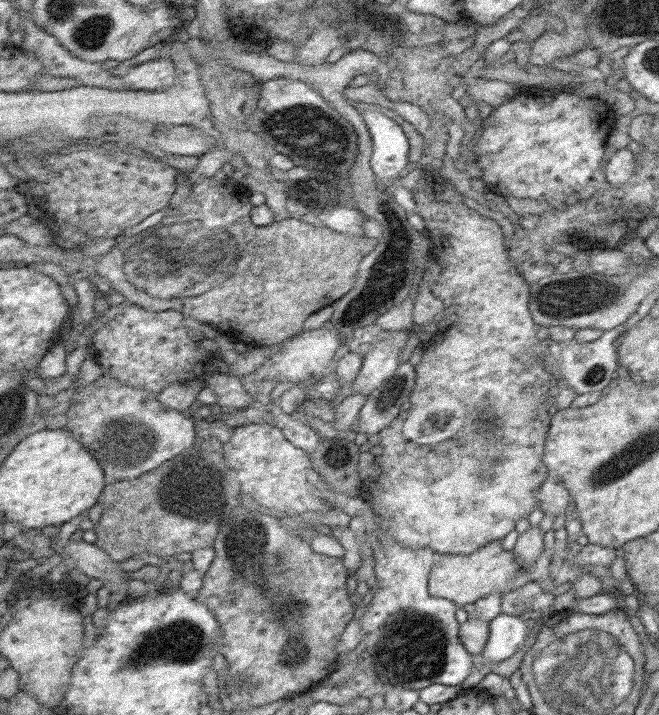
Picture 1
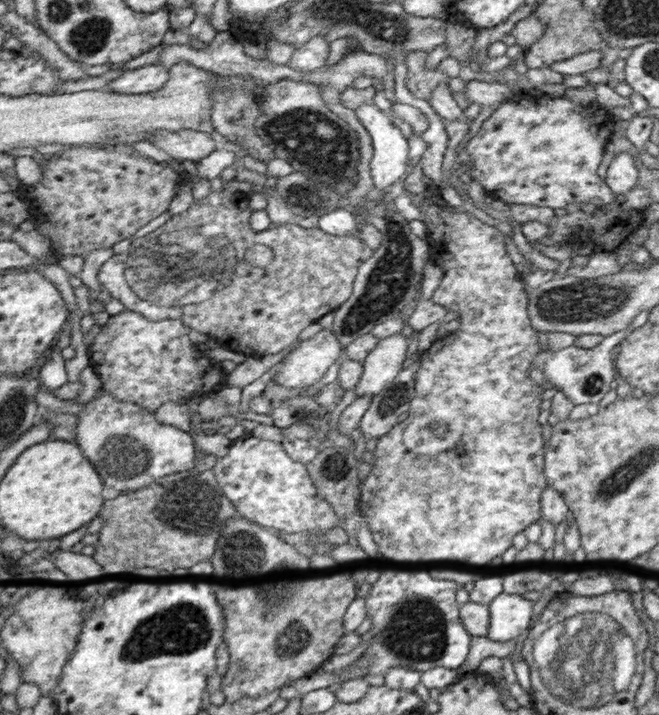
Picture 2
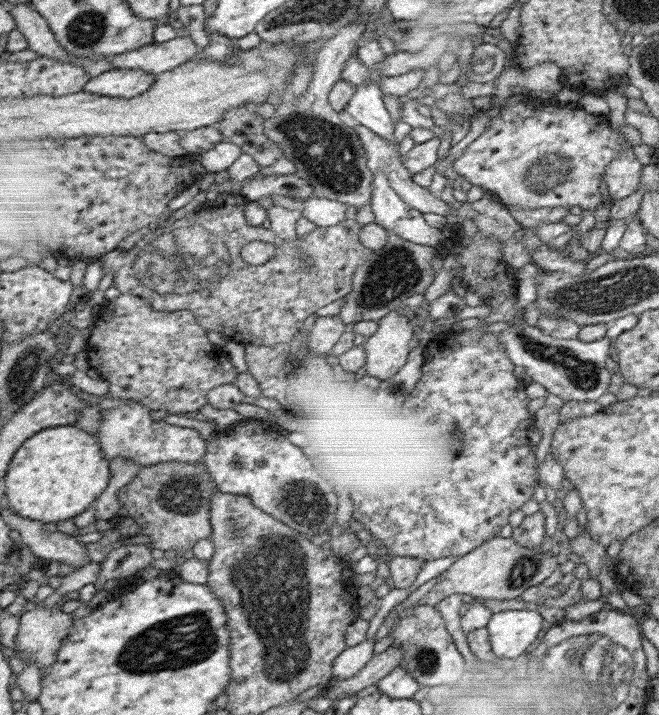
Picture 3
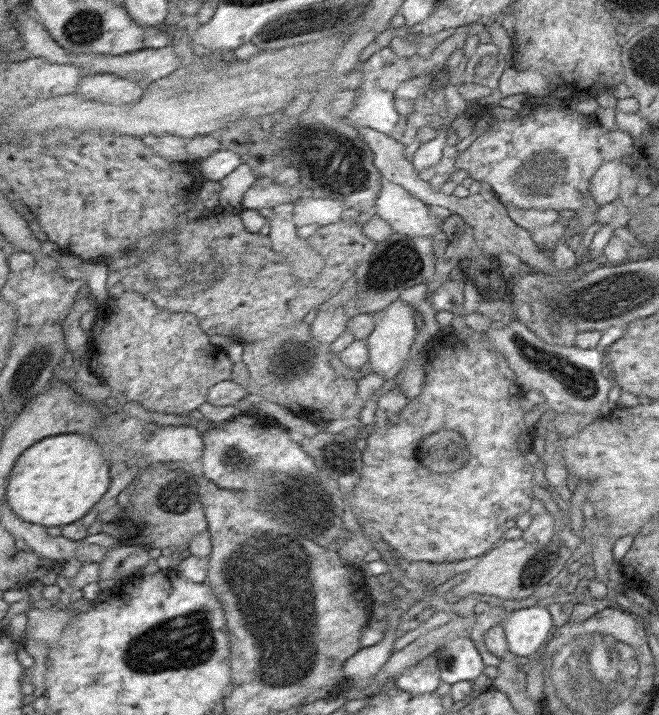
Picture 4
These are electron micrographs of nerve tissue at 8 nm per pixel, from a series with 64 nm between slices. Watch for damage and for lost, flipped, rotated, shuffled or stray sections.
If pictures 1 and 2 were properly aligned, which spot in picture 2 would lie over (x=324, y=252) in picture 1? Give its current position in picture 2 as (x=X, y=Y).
(x=324, y=258)

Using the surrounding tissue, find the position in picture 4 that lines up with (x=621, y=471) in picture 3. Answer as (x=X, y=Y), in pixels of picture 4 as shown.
(x=626, y=475)

